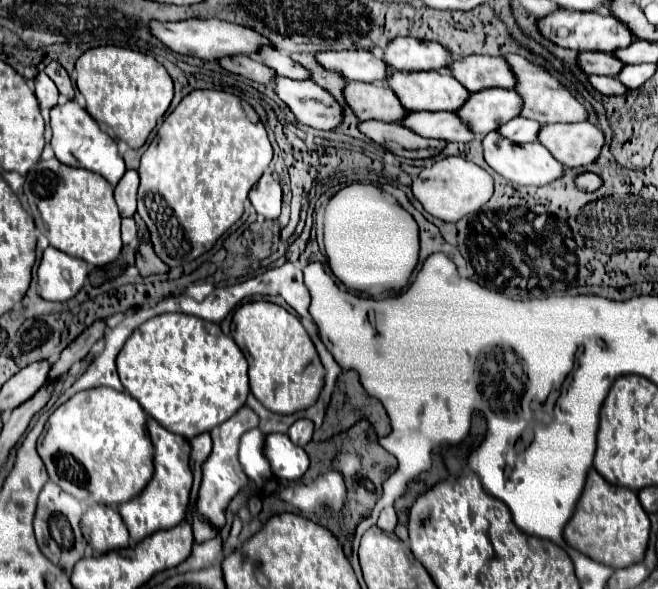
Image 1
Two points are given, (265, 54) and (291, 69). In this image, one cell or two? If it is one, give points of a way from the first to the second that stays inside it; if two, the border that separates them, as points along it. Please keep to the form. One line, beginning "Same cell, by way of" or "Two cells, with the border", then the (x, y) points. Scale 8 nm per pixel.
Same cell, by way of (278, 61)

